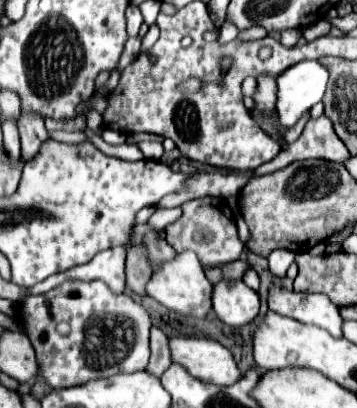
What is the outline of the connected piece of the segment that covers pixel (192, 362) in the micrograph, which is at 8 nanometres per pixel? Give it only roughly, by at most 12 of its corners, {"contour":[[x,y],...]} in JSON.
{"contour":[[172,337],[172,361],[196,379],[244,377],[232,353],[198,337]]}

